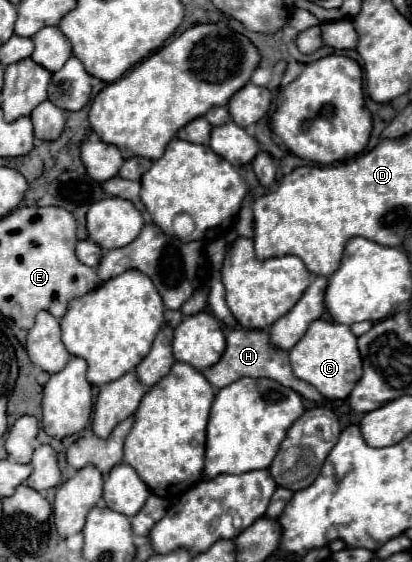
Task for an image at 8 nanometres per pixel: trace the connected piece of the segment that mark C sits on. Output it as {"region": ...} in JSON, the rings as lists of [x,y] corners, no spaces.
{"region":[[[323,319],[313,321],[307,333],[301,337],[301,341],[289,351],[289,359],[295,377],[313,385],[329,401],[347,399],[361,377],[361,357],[357,349],[357,337],[349,331],[347,325],[337,325]]]}

